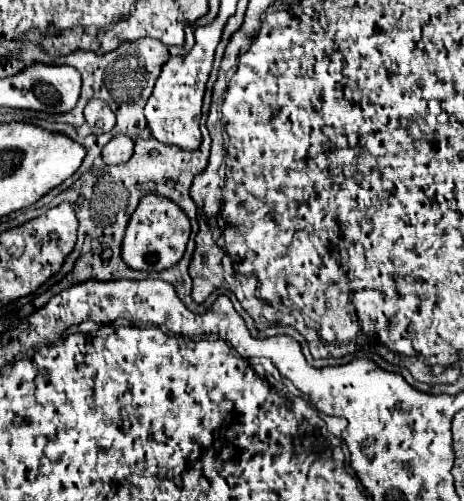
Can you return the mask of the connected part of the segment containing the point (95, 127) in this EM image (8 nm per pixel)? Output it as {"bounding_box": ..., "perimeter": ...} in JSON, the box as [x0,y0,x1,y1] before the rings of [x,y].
{"bounding_box":[85,100,115,134],"perimeter":[[[91,100],[85,106],[85,120],[91,126],[93,134],[109,132],[115,126],[115,114],[109,110],[109,106],[101,100]]]}

